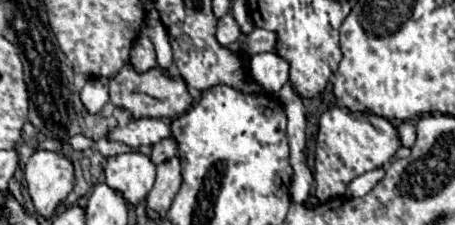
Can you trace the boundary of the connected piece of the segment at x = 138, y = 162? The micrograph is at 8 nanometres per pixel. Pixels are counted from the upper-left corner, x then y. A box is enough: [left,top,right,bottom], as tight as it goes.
[106,153,156,205]

